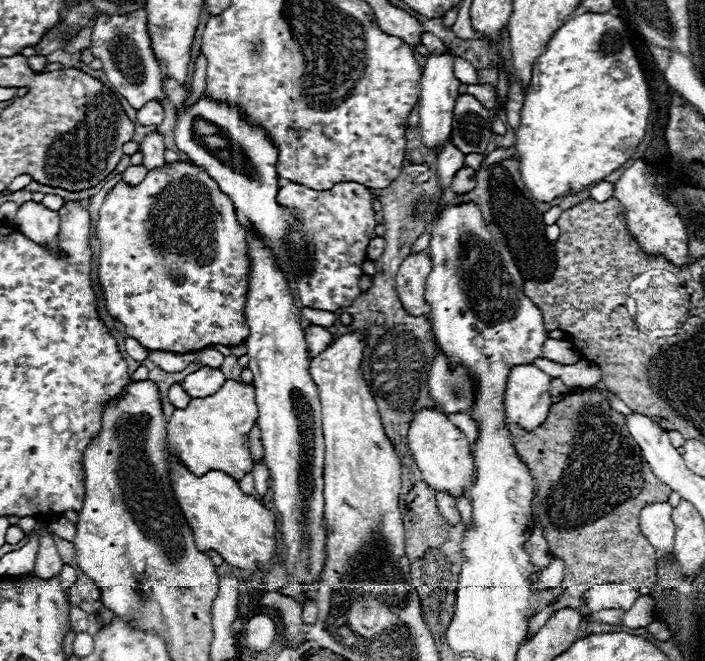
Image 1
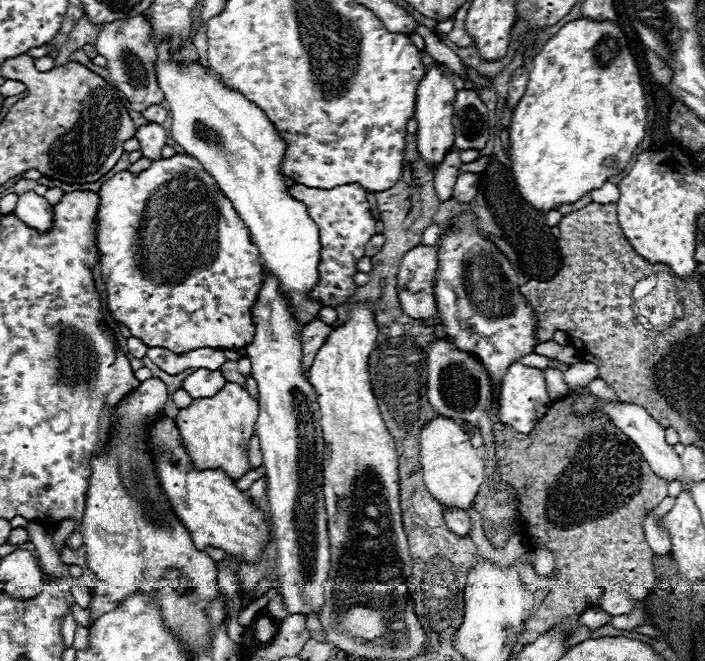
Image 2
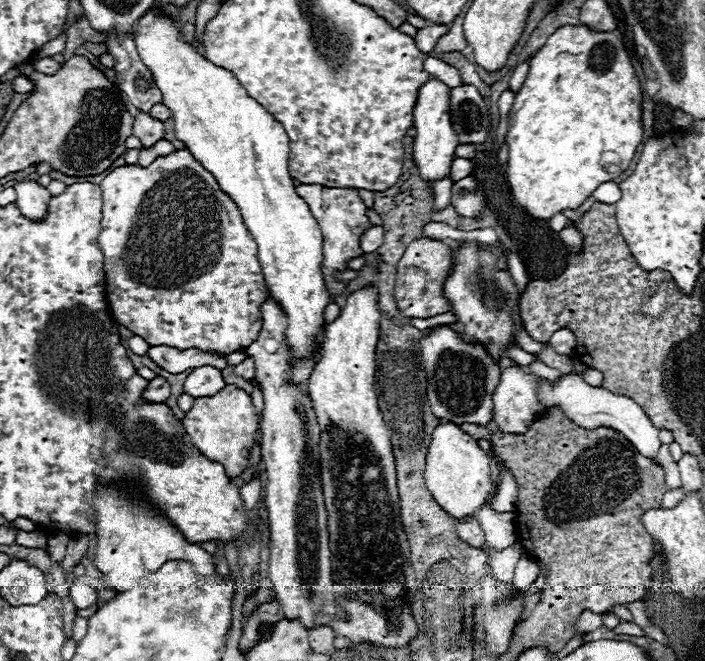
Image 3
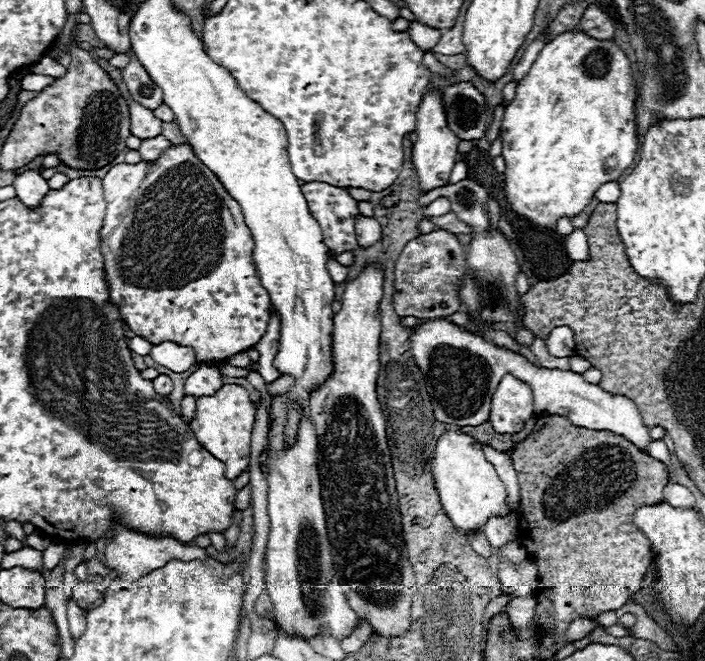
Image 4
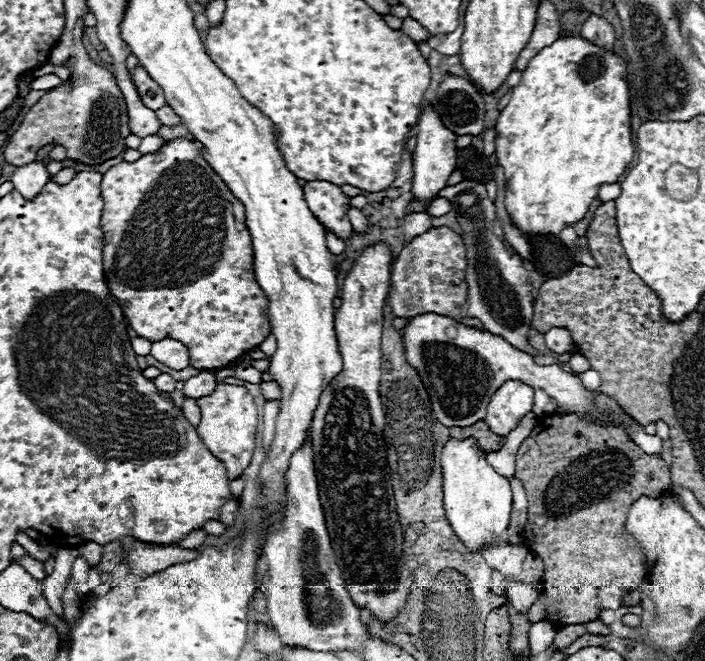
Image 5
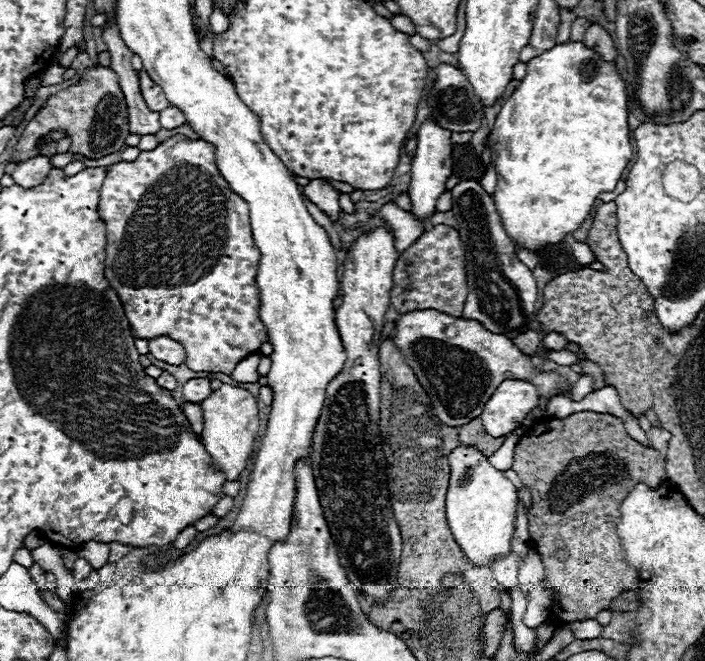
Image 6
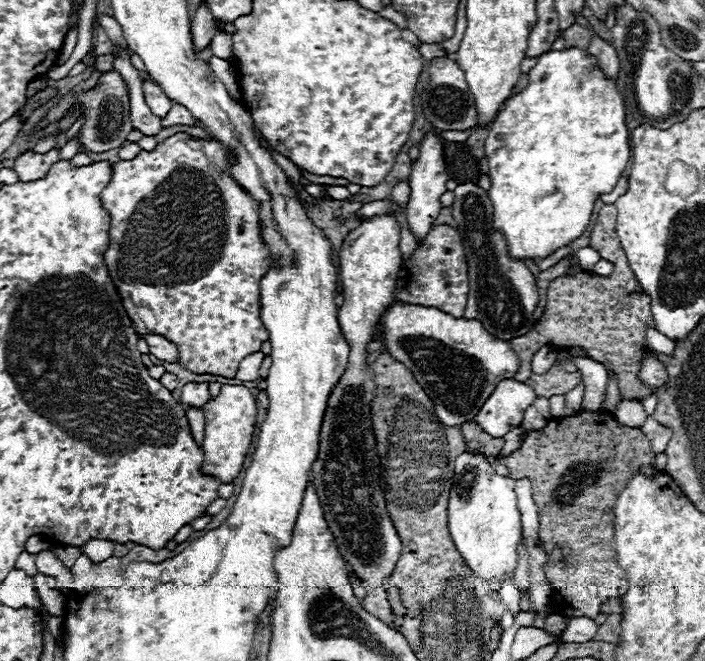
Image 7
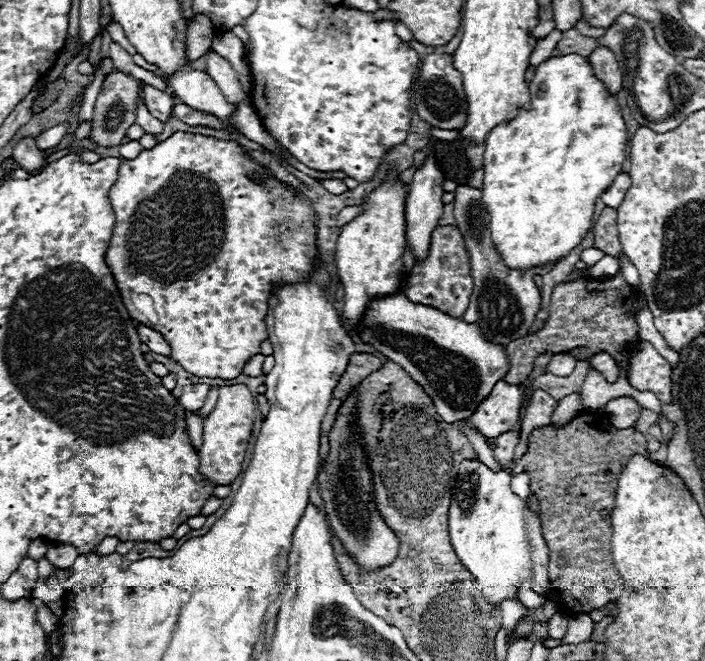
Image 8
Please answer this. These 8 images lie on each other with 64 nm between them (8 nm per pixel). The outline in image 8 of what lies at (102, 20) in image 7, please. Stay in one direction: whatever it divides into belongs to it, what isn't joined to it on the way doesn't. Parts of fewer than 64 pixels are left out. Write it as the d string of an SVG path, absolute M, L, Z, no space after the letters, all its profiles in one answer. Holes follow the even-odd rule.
M108 22L108 24L104 26L104 30L106 30L106 32L108 32L108 36L112 38L112 42L120 44L128 54L136 54L134 46L128 42L128 38L124 36L124 30L120 28L120 24L118 24L118 22Z

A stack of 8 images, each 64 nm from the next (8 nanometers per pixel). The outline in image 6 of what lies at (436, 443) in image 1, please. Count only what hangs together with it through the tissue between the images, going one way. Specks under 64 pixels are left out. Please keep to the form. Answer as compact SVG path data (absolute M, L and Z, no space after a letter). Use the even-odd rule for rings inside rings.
M456 446L448 456L450 482L446 492L446 518L454 540L474 564L490 564L494 556L510 552L514 532L516 490L512 482L498 472L488 458L474 446Z

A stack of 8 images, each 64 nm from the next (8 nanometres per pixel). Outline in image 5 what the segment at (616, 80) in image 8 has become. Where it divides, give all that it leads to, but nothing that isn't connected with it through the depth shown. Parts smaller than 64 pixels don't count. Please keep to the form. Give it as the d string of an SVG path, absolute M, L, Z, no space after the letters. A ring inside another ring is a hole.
M590 14L586 18L586 22L580 28L580 36L598 44L598 46L606 46L612 48L614 46L614 28L612 24L608 24L602 16Z

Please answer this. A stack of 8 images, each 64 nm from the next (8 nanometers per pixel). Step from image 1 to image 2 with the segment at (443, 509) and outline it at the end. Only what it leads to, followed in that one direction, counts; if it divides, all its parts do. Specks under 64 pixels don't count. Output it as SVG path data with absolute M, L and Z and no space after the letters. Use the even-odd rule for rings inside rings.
M444 508L444 520L446 520L446 526L452 532L456 532L456 534L468 534L470 520L468 520L464 510L460 510L460 508Z

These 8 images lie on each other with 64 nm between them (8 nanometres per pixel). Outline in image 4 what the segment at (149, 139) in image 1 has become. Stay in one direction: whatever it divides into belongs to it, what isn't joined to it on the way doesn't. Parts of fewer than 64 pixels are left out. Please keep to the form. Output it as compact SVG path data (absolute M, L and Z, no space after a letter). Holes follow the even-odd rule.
M128 98L130 104L130 132L132 136L140 140L156 138L162 134L162 122L152 114L152 110L146 110L132 98Z

